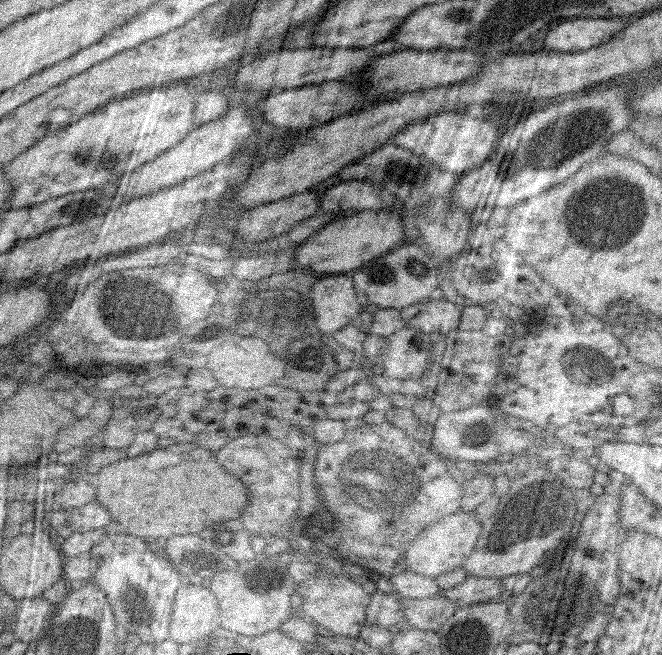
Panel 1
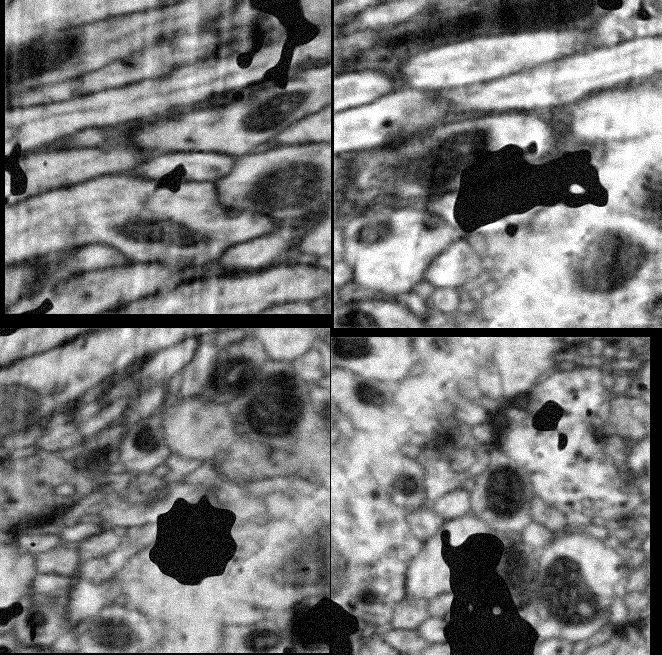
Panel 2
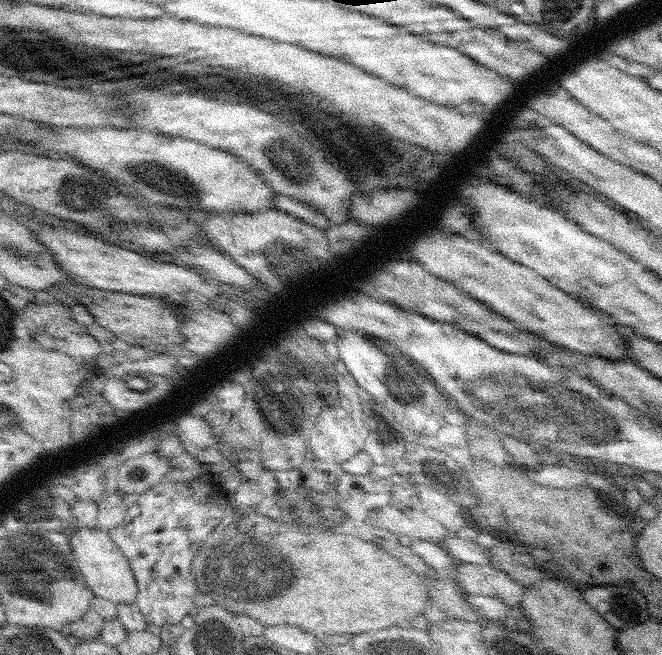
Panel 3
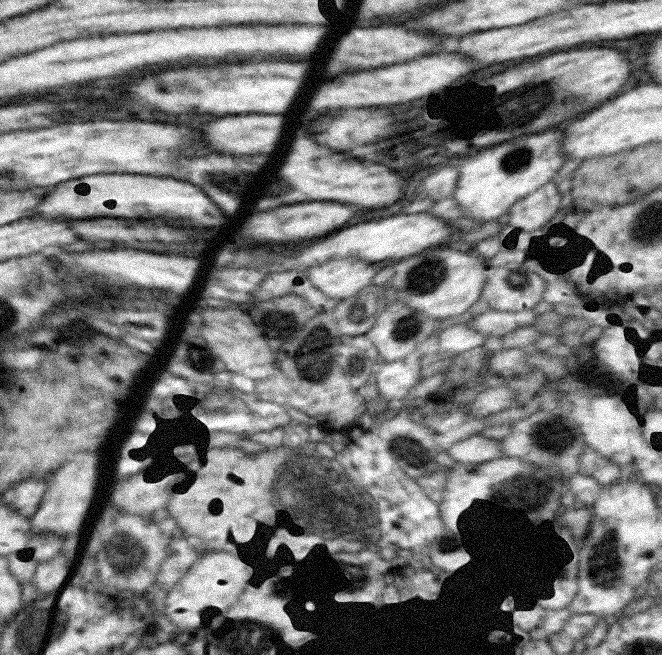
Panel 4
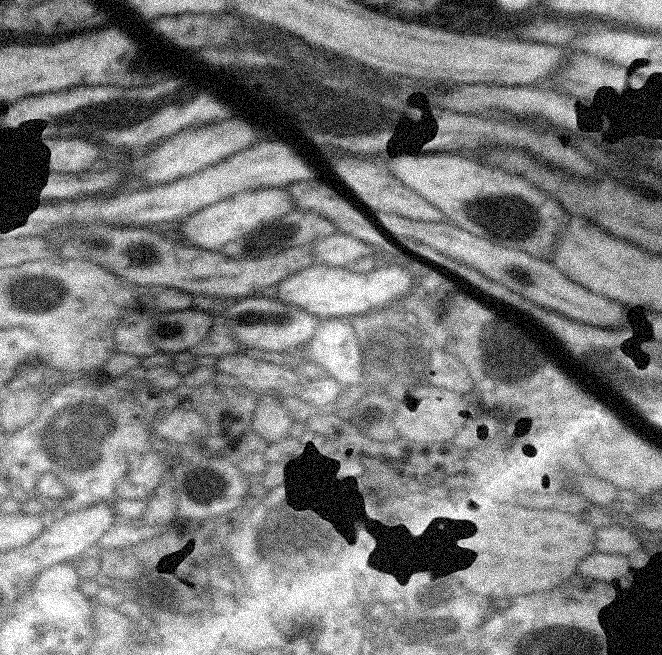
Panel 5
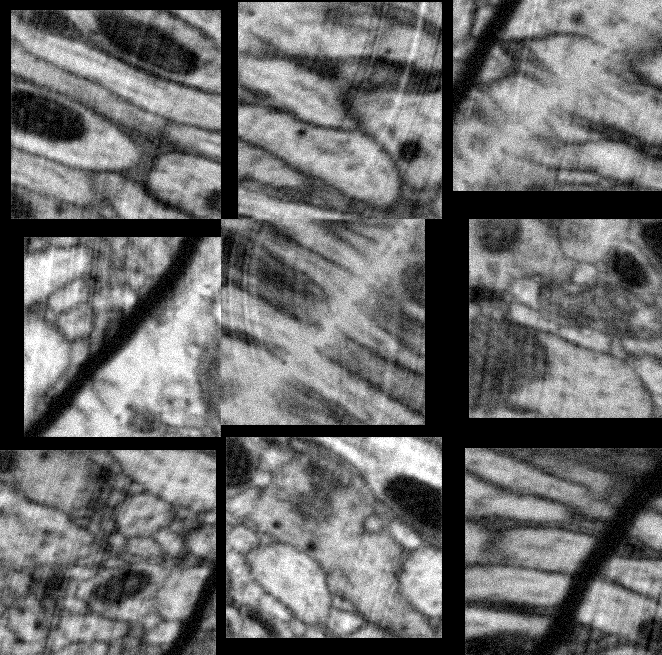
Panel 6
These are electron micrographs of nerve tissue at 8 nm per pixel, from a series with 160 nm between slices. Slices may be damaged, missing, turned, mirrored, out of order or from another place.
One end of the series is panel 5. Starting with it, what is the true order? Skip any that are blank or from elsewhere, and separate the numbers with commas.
5, 1, 3, 2, 4, 6

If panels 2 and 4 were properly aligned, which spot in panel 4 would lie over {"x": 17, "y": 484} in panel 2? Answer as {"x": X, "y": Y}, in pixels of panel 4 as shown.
{"x": 118, "y": 380}

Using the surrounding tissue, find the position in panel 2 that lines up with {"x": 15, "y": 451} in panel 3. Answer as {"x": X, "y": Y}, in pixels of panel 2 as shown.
{"x": 565, "y": 383}

